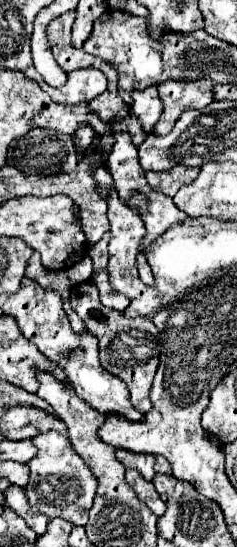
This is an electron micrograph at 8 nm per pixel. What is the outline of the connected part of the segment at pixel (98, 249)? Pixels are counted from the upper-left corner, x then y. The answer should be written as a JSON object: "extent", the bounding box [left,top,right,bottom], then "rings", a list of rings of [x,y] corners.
{"extent":[90,233,110,271],"rings":[[[104,233],[104,237],[90,249],[90,257],[94,261],[94,271],[104,269],[108,265],[108,241],[110,241],[110,233]]]}

